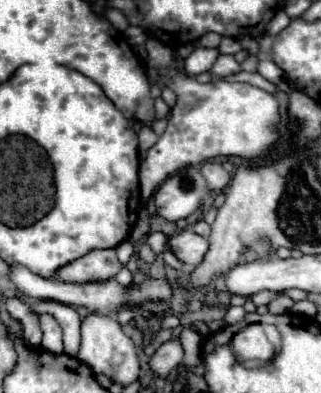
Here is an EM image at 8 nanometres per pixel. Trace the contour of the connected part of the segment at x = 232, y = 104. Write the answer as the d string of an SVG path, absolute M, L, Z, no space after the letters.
M158 39L146 41L148 51L148 65L156 67L160 75L166 77L168 87L176 93L176 105L170 109L170 119L166 125L166 131L160 135L156 145L152 145L146 151L146 157L140 163L140 193L144 199L150 199L154 189L174 171L188 167L188 165L200 165L206 159L212 157L242 157L242 159L266 159L272 155L276 145L280 143L280 109L274 95L266 93L264 89L258 89L248 83L232 83L232 81L216 81L216 83L198 83L194 77L186 77L180 71L170 71L170 47L160 43Z

